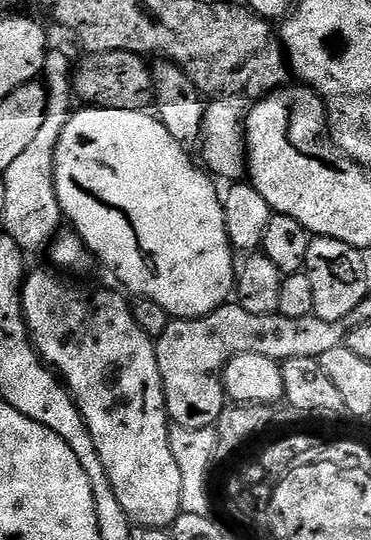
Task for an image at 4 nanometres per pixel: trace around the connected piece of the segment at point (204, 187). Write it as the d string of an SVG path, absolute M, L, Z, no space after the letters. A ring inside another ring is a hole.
M81 107L76 111L69 114L69 121L63 127L63 131L59 135L59 143L55 147L53 152L53 171L54 171L54 185L55 191L58 195L58 203L61 208L64 220L66 222L73 224L71 226L72 232L81 238L82 243L88 249L89 253L92 254L94 258L97 257L126 285L124 288L128 290L130 294L136 295L138 297L146 297L147 299L155 299L155 303L159 303L159 307L163 307L163 311L167 311L170 318L173 319L192 319L195 317L206 317L211 315L216 311L216 309L226 304L234 296L235 293L235 265L233 267L233 257L235 258L235 250L233 245L229 241L229 236L227 235L227 223L225 222L225 216L223 215L223 207L221 206L222 194L217 193L217 189L213 184L215 184L214 178L210 176L208 172L196 160L194 162L191 158L185 154L186 146L182 142L175 140L169 132L165 129L164 125L157 120L156 116L150 115L149 117L145 114L145 111L138 111L135 109L99 109L96 107Z

